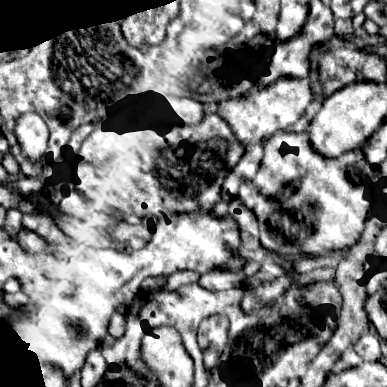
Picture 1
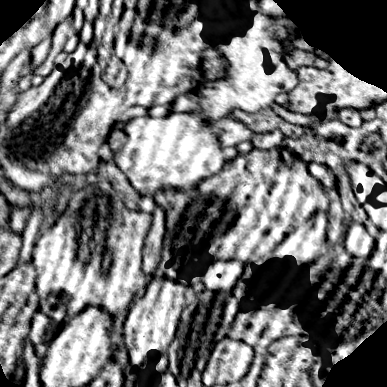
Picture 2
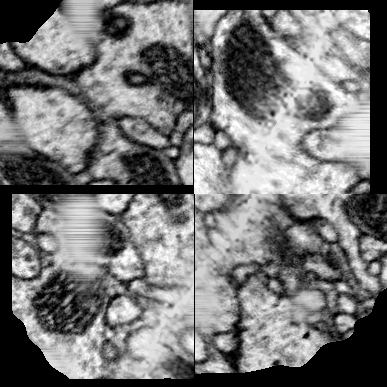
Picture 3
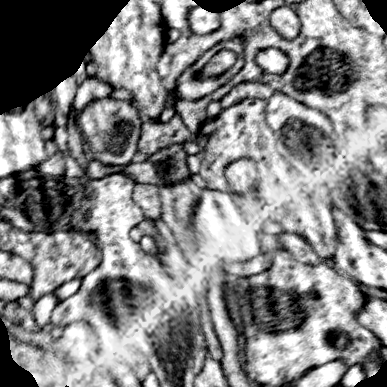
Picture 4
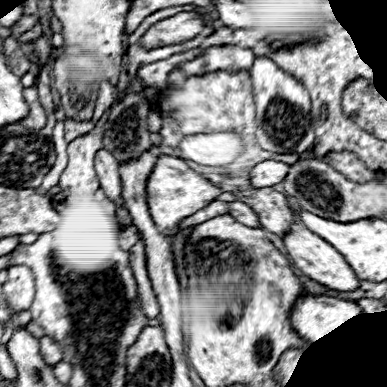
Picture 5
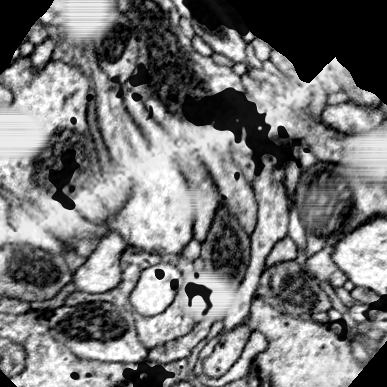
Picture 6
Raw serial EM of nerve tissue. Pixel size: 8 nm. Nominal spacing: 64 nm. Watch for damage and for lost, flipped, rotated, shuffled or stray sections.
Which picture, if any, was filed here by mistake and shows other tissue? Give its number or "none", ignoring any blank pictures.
none

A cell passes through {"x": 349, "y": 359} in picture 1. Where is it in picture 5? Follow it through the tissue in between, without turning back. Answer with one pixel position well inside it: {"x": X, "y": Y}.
{"x": 51, "y": 351}

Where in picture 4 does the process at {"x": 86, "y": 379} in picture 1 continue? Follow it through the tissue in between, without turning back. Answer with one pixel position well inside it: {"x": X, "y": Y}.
{"x": 53, "y": 165}

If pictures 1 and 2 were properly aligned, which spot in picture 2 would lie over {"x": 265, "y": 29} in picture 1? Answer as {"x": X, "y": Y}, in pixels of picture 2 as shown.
{"x": 185, "y": 383}

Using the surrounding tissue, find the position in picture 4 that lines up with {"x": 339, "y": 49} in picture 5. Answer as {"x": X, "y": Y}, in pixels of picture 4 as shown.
{"x": 361, "y": 85}

